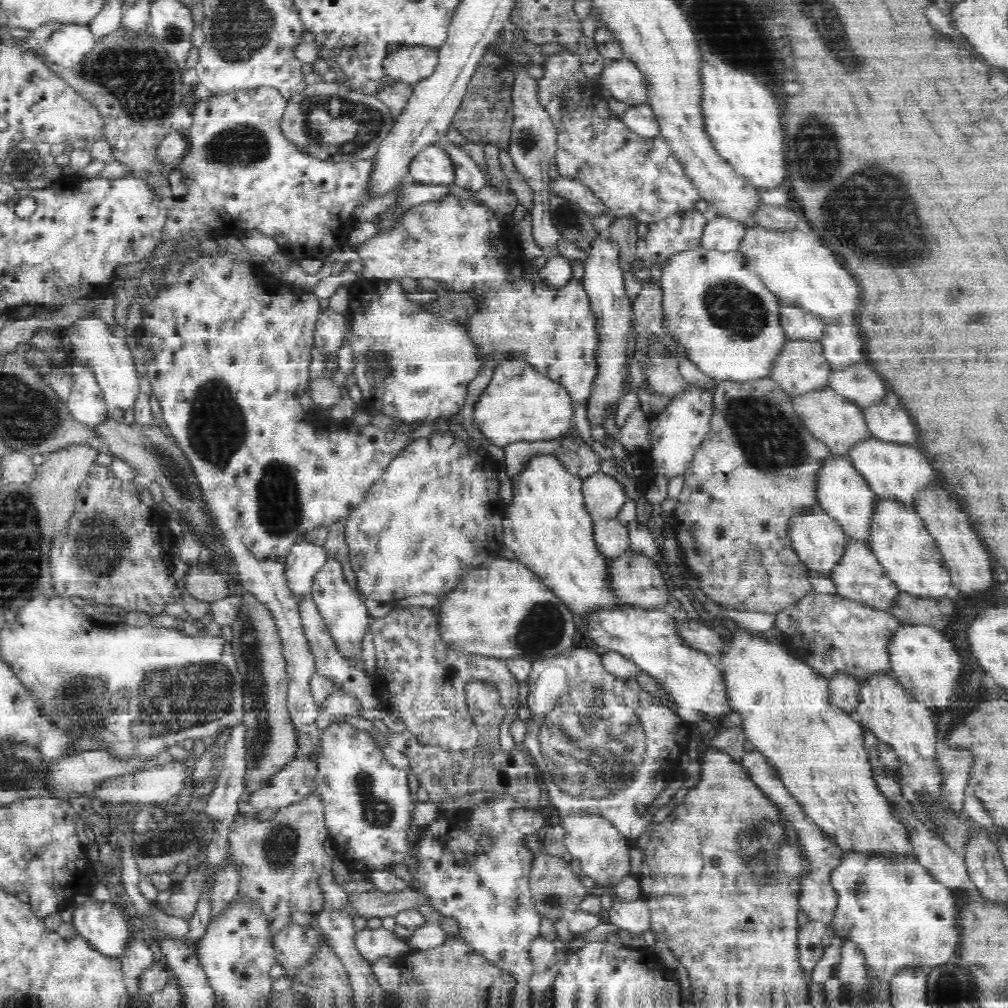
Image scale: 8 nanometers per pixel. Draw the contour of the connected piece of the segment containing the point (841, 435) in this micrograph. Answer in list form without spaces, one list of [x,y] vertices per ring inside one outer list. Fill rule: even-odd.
[[[833,388],[822,392],[793,398],[794,405],[798,408],[806,426],[814,436],[824,440],[830,446],[834,456],[849,456],[850,452],[857,447],[857,444],[869,442],[874,439],[870,433],[869,422],[866,421],[864,409],[858,407],[852,401],[835,392]]]

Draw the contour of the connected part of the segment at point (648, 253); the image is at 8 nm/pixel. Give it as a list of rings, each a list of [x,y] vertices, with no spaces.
[[[694,208],[679,209],[678,212],[671,213],[670,216],[646,223],[646,232],[642,238],[638,239],[634,257],[631,258],[630,264],[622,267],[624,288],[627,290],[628,296],[633,300],[645,285],[644,281],[634,275],[640,268],[646,268],[646,270],[651,270],[654,266],[664,268],[674,255],[700,248],[703,230],[708,223],[706,216]]]

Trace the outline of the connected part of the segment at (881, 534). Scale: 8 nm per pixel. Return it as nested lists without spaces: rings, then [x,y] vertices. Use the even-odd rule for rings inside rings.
[[[881,499],[878,505],[880,512],[874,520],[873,535],[870,536],[868,545],[887,575],[904,592],[924,598],[945,596],[953,585],[950,571],[943,562],[943,554],[937,540],[926,528],[926,522],[912,507],[884,499]]]

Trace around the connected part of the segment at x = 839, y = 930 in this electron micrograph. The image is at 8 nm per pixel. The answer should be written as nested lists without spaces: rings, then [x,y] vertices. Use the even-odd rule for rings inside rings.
[[[845,853],[830,874],[830,887],[837,904],[832,920],[835,933],[845,942],[852,942],[864,955],[868,980],[890,982],[904,971],[920,971],[929,975],[937,966],[952,960],[962,936],[960,908],[953,893],[937,882],[917,859],[870,857]]]

